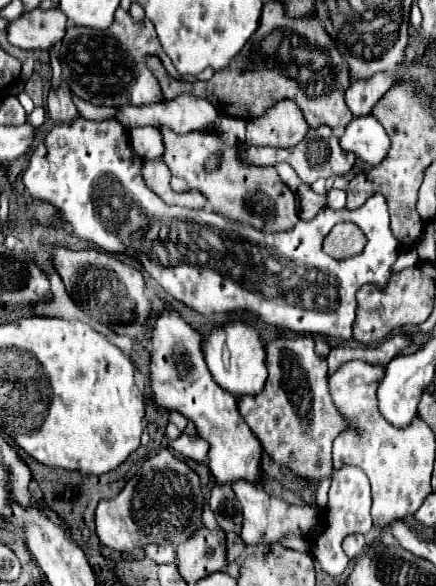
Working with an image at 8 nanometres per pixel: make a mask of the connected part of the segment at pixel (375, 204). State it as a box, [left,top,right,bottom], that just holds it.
[23,118,399,338]

